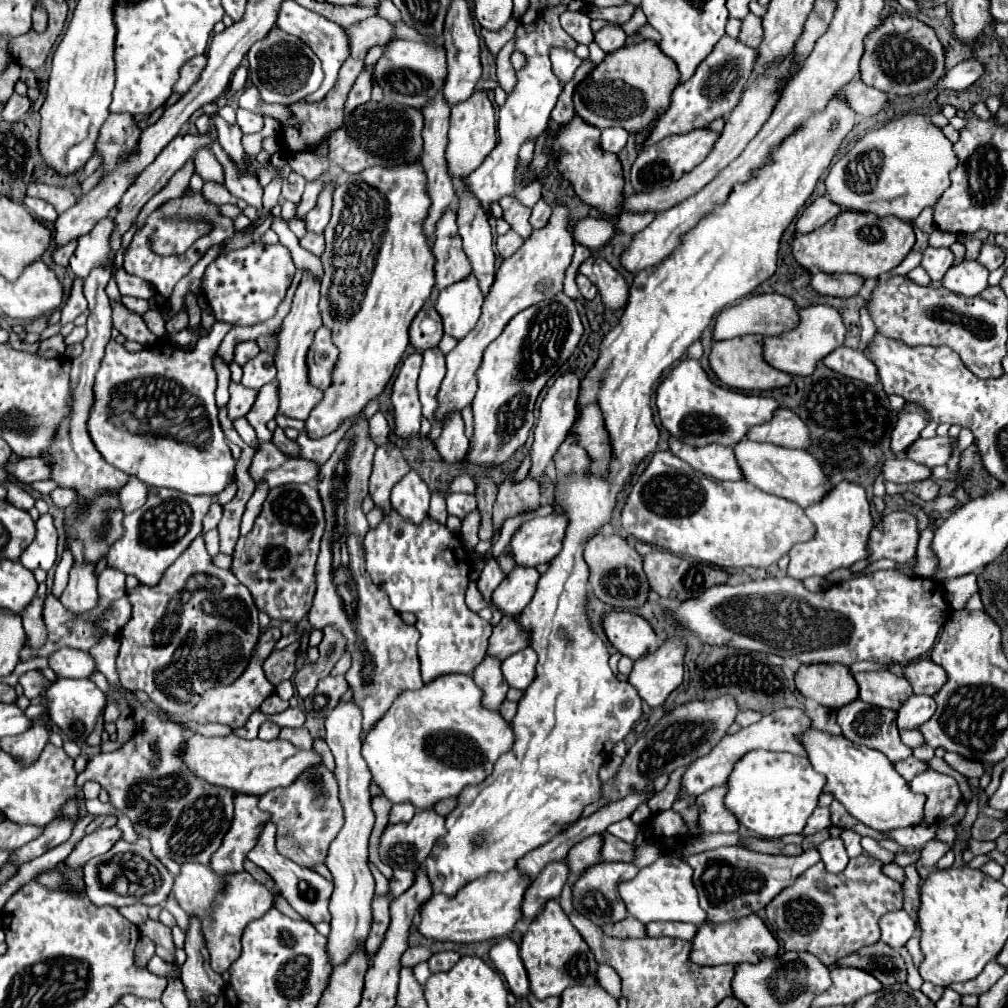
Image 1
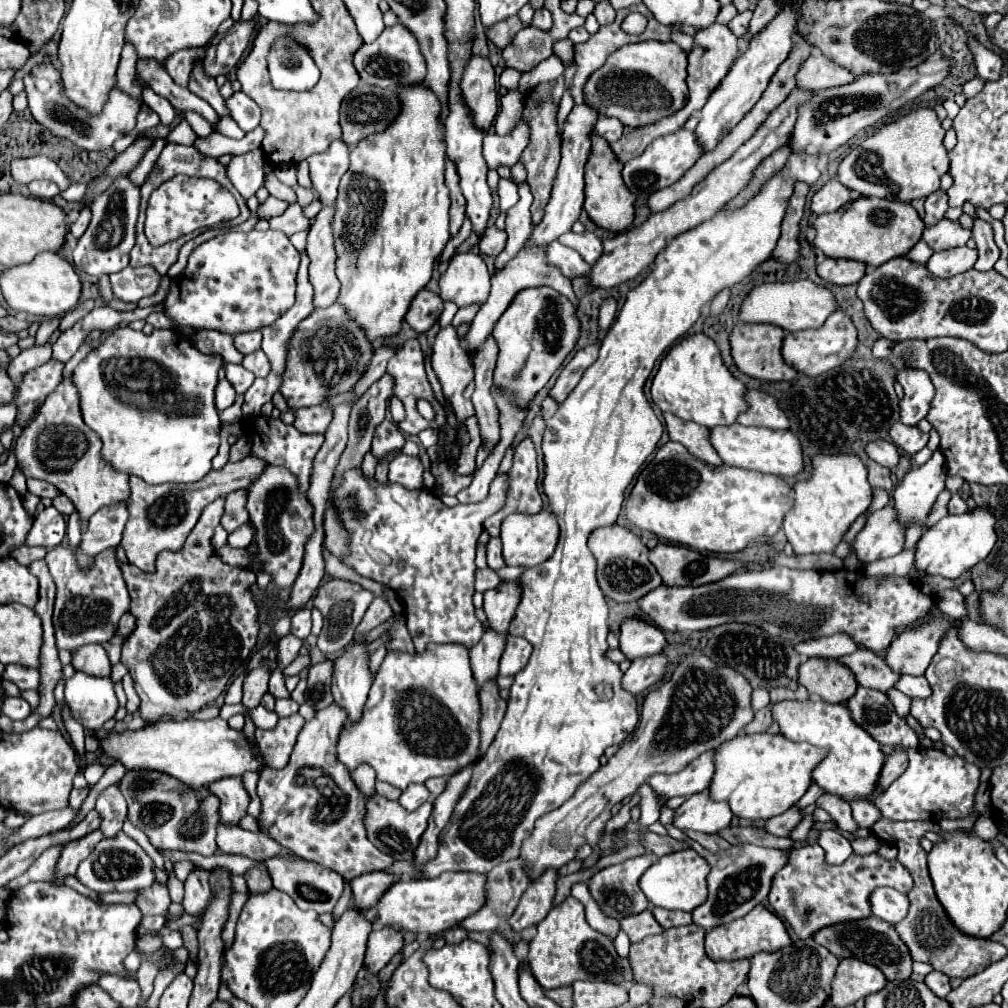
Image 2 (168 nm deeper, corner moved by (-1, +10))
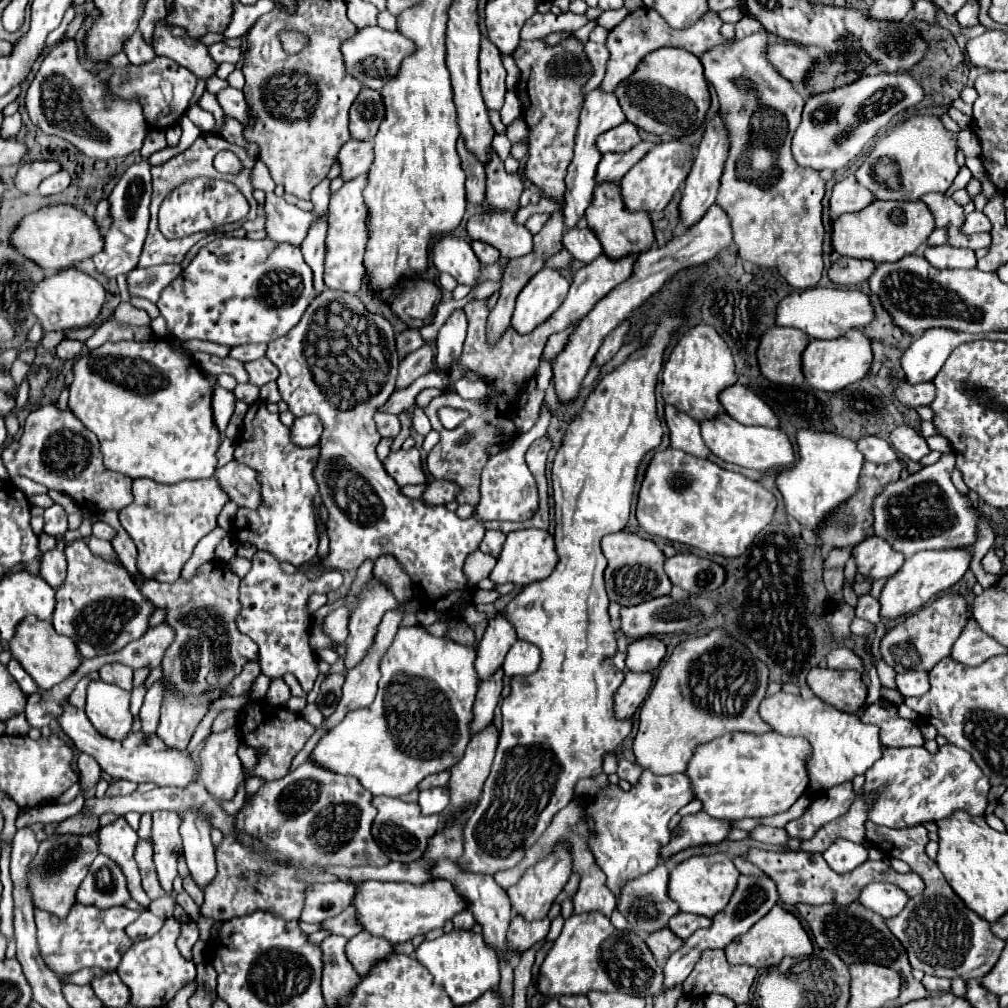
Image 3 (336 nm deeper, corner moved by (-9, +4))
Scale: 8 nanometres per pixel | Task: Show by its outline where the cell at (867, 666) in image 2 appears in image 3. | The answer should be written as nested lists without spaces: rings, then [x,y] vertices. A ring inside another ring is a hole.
[[[839,647],[827,655],[827,667],[829,669],[855,669],[863,673],[861,659],[851,649],[845,649],[845,647]]]

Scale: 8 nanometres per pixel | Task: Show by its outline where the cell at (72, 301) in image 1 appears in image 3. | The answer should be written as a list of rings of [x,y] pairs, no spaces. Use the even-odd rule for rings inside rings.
[[[15,361],[13,363],[13,367],[11,367],[11,377],[13,377],[13,381],[15,381],[15,387],[19,389],[19,385],[21,385],[21,381],[23,381],[23,377],[25,377],[25,373],[29,371],[31,367],[29,365],[25,365],[25,363],[21,363],[21,361]]]

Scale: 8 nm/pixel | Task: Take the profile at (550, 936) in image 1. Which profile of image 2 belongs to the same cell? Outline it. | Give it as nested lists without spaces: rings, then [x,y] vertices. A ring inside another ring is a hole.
[[[567,897],[563,903],[553,905],[547,917],[537,925],[535,937],[529,941],[529,967],[539,985],[571,985],[573,981],[607,981],[631,985],[633,975],[627,959],[619,959],[613,943],[591,929],[585,921],[583,905],[575,897]]]

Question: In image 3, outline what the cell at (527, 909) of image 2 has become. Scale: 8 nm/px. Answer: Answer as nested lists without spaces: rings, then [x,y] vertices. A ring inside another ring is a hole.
[[[513,917],[511,925],[507,929],[507,947],[515,953],[525,953],[535,943],[543,941],[549,933],[549,919],[527,923],[521,917]]]

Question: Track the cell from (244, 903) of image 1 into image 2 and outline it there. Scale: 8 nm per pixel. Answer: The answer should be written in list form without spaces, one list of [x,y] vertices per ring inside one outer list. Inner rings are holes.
[[[177,861],[177,863],[173,865],[173,869],[175,869],[177,879],[179,879],[181,883],[185,883],[185,881],[187,881],[187,877],[189,877],[189,873],[193,873],[195,865],[193,865],[193,863],[189,863],[189,861]]]

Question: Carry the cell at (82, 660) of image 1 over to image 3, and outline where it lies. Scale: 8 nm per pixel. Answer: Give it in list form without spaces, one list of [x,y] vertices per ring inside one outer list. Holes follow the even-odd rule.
[[[113,663],[113,665],[103,665],[99,669],[99,677],[105,681],[105,683],[111,683],[111,685],[117,685],[125,691],[131,691],[133,689],[133,669],[127,667],[127,665],[121,665],[121,663]]]

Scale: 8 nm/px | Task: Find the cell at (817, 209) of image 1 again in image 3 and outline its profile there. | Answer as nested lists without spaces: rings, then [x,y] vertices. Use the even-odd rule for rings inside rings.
[[[847,175],[845,179],[841,179],[835,187],[833,187],[833,195],[831,195],[831,215],[839,217],[843,213],[853,213],[853,211],[861,211],[863,207],[871,205],[875,201],[875,195],[861,187],[855,179],[855,175]]]

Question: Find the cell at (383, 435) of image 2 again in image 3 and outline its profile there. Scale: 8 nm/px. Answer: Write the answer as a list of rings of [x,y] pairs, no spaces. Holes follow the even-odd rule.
[[[377,411],[373,415],[375,423],[377,423],[377,431],[381,437],[395,437],[399,431],[401,431],[401,423],[395,415],[391,413],[383,413],[383,411]]]

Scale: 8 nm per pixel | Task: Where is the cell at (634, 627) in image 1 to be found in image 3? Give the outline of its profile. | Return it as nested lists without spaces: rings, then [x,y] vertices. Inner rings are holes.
[[[643,637],[629,645],[625,665],[629,671],[653,671],[665,657],[665,643],[657,637]]]

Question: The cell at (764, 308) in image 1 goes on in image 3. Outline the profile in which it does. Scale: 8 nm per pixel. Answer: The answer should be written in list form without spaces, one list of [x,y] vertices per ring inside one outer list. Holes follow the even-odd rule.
[[[813,287],[785,297],[777,307],[777,325],[801,329],[811,339],[837,339],[851,329],[863,329],[873,319],[875,319],[875,309],[871,305],[871,299],[859,289]]]

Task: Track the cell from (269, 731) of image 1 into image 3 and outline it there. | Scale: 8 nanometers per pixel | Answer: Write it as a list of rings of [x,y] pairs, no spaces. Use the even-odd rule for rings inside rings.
[[[271,679],[271,685],[269,685],[269,691],[267,691],[267,701],[271,705],[287,705],[291,697],[291,691],[287,687],[287,683],[283,679]]]

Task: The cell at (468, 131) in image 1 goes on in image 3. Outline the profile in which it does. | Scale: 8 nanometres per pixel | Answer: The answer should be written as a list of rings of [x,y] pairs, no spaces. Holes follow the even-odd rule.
[[[483,35],[481,51],[479,51],[479,85],[483,93],[483,101],[487,109],[499,111],[505,99],[505,77],[507,71],[501,63],[499,49]]]

